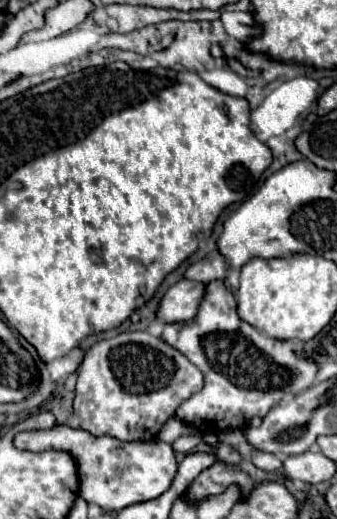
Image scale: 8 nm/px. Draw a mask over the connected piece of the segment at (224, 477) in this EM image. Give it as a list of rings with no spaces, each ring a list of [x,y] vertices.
[[[214,463],[212,467],[204,469],[196,479],[194,483],[190,485],[190,489],[186,491],[186,495],[194,501],[198,499],[204,499],[208,495],[214,495],[214,493],[222,493],[228,485],[240,485],[242,493],[248,493],[252,489],[252,483],[250,483],[250,477],[246,473],[240,473],[240,471],[234,471],[232,467],[228,467],[226,463]]]

